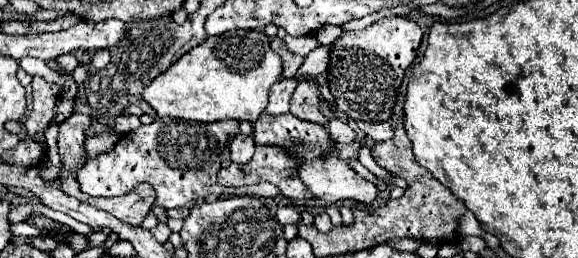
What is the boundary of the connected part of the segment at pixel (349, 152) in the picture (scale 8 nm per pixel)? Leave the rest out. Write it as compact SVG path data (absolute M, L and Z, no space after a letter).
M330 138L330 144L332 144L332 148L336 150L338 158L344 160L344 162L356 160L356 158L358 158L358 150L360 150L360 146L362 146L362 144L356 142L356 140L352 140L350 144L338 144L338 142L334 142L332 138Z

